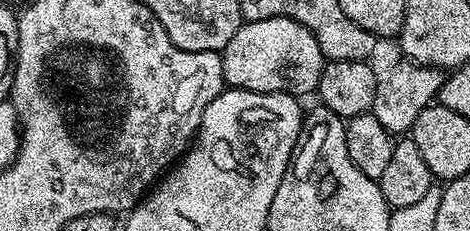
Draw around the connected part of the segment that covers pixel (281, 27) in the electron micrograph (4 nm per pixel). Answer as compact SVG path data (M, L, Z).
M273 17L269 21L244 22L242 27L233 33L233 41L221 52L223 56L223 81L228 88L236 91L256 91L257 93L273 93L281 91L288 95L304 97L310 93L318 92L323 64L325 62L321 53L321 45L317 45L317 37L292 19Z

